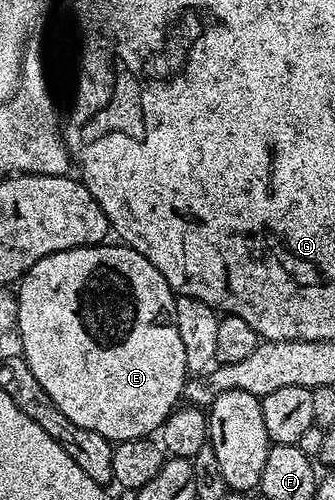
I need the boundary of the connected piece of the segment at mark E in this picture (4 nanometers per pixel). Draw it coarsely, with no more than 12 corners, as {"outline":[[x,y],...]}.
{"outline":[[122,243],[17,285],[21,355],[77,427],[150,438],[189,374],[165,275]]}

